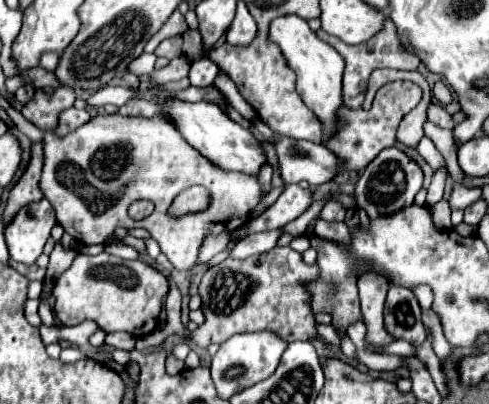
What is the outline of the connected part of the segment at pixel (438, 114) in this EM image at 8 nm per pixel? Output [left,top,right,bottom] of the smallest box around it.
[427,101,455,129]

